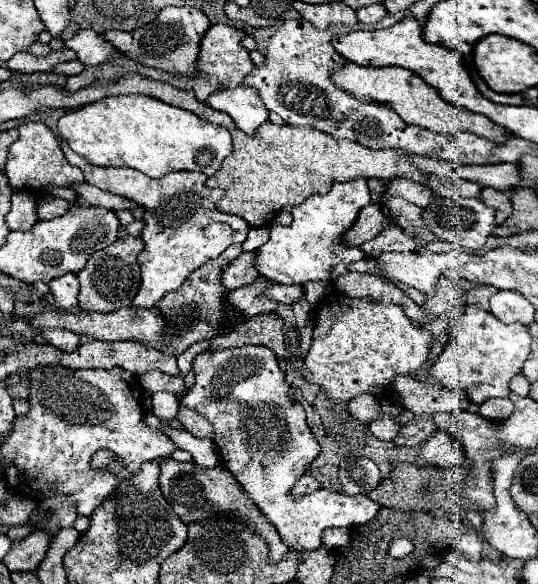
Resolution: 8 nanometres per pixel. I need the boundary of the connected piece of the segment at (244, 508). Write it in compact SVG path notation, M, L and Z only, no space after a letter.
M171 457L163 459L159 463L161 475L159 475L159 487L163 497L171 503L173 511L181 517L183 523L193 523L193 521L203 521L203 515L207 513L231 513L245 525L253 527L259 537L267 541L269 547L269 561L283 561L285 555L289 553L289 547L281 541L277 529L265 519L261 509L257 509L255 501L251 501L245 495L245 489L237 483L237 479L225 469L225 467L215 467L215 469L203 469L197 463L181 463Z

